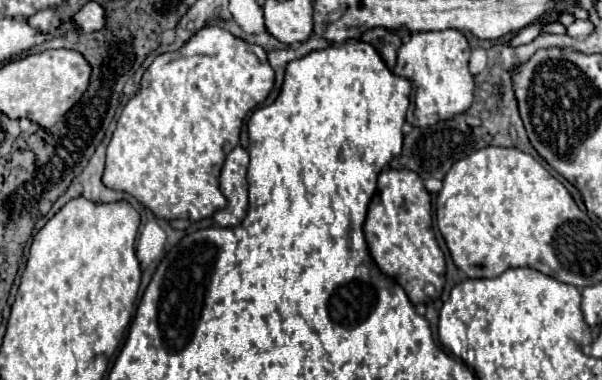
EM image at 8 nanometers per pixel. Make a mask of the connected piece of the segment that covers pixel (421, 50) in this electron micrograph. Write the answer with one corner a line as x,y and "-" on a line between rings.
420,31
412,33
412,39
398,49
398,63
392,69
400,77
408,77
414,87
416,123
418,127
432,125
440,119
450,119
464,113
474,99
474,79
468,71
470,45
462,31

